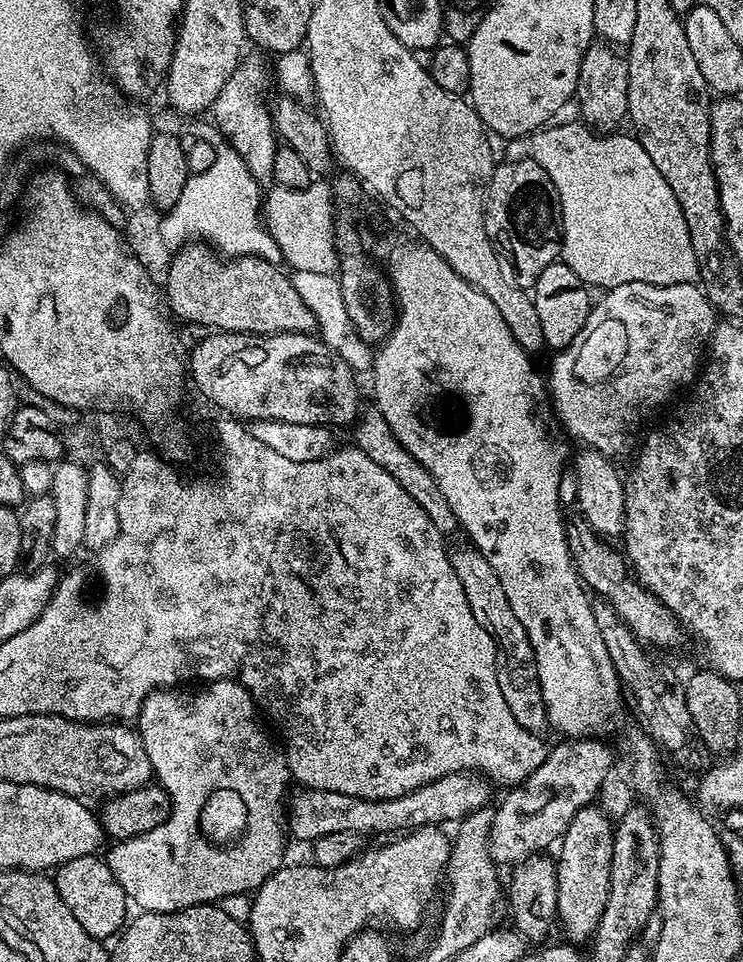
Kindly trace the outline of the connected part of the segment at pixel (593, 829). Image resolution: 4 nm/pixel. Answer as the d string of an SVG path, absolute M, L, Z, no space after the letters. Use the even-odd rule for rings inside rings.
M589 806L578 810L559 841L560 856L556 860L556 877L558 878L558 906L556 914L559 927L564 927L564 932L573 945L580 946L591 941L596 935L596 927L602 918L602 910L606 910L606 898L610 894L610 862L612 861L612 833L613 821L599 806Z

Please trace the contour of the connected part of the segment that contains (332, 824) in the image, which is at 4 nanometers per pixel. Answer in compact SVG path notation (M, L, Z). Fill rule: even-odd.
M303 786L297 787L295 790L297 792L294 793L295 791L293 791L286 800L286 828L287 831L291 833L291 835L293 832L293 834L296 835L298 839L305 840L305 842L317 840L318 838L322 838L326 834L342 834L342 830L350 830L351 832L359 832L361 834L369 834L368 832L392 832L388 834L400 834L403 833L405 830L414 829L414 794L412 792L402 794L398 798L371 800L370 798L354 798L350 794L338 794L334 790L318 790L317 788L306 788Z

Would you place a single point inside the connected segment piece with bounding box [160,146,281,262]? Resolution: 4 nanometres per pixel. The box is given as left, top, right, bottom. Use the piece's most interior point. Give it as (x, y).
(222, 206)

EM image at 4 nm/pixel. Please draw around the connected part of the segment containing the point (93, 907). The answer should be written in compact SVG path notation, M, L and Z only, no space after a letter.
M99 855L66 861L55 869L54 879L62 902L70 906L70 914L78 918L78 923L82 925L82 930L86 930L86 934L90 934L95 940L108 942L123 929L130 916L130 901L122 886L118 886L118 878L114 878L107 863Z

